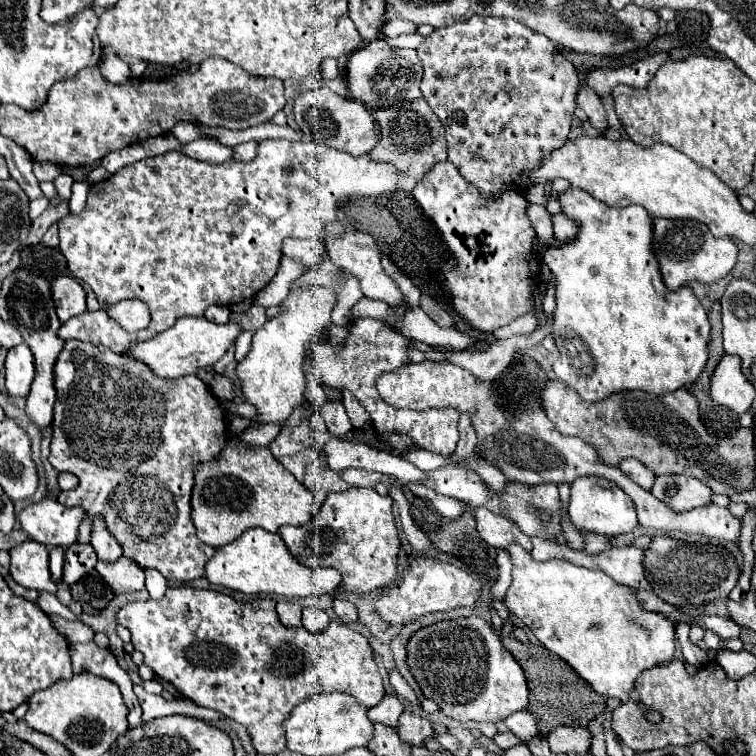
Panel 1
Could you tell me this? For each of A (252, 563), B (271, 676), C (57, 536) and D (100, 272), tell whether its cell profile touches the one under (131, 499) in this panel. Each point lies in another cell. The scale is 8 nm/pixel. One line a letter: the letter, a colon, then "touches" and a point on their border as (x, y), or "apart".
A: touches (209, 561)
B: touches (178, 583)
C: touches (80, 509)
D: touches (111, 350)

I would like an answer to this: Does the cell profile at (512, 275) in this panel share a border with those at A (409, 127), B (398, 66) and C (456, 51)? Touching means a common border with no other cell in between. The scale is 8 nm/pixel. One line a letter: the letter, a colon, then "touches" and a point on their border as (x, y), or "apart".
A: touches (426, 172)
B: apart
C: touches (476, 188)

